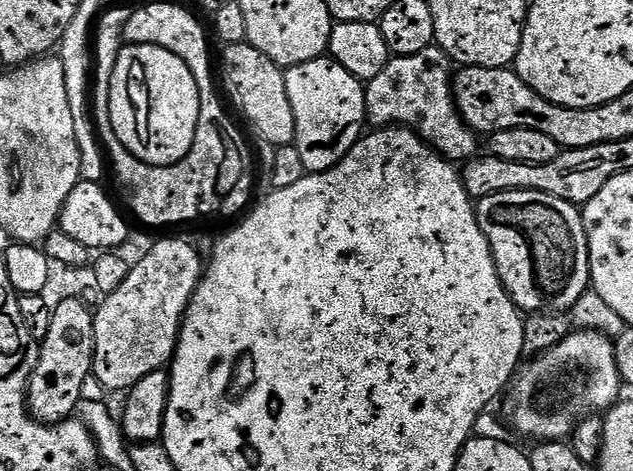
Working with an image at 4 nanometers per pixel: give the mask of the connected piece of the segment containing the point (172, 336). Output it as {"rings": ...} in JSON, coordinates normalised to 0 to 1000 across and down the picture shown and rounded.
{"rings":[[[258,505],[248,512],[218,558],[213,556],[205,567],[193,609],[161,635],[164,641],[156,654],[152,652],[147,675],[150,747],[145,796],[163,815],[169,832],[199,834],[226,800],[259,783],[272,766],[280,745],[286,684],[318,599],[322,567],[322,546],[318,548],[302,516],[286,505]]]}

